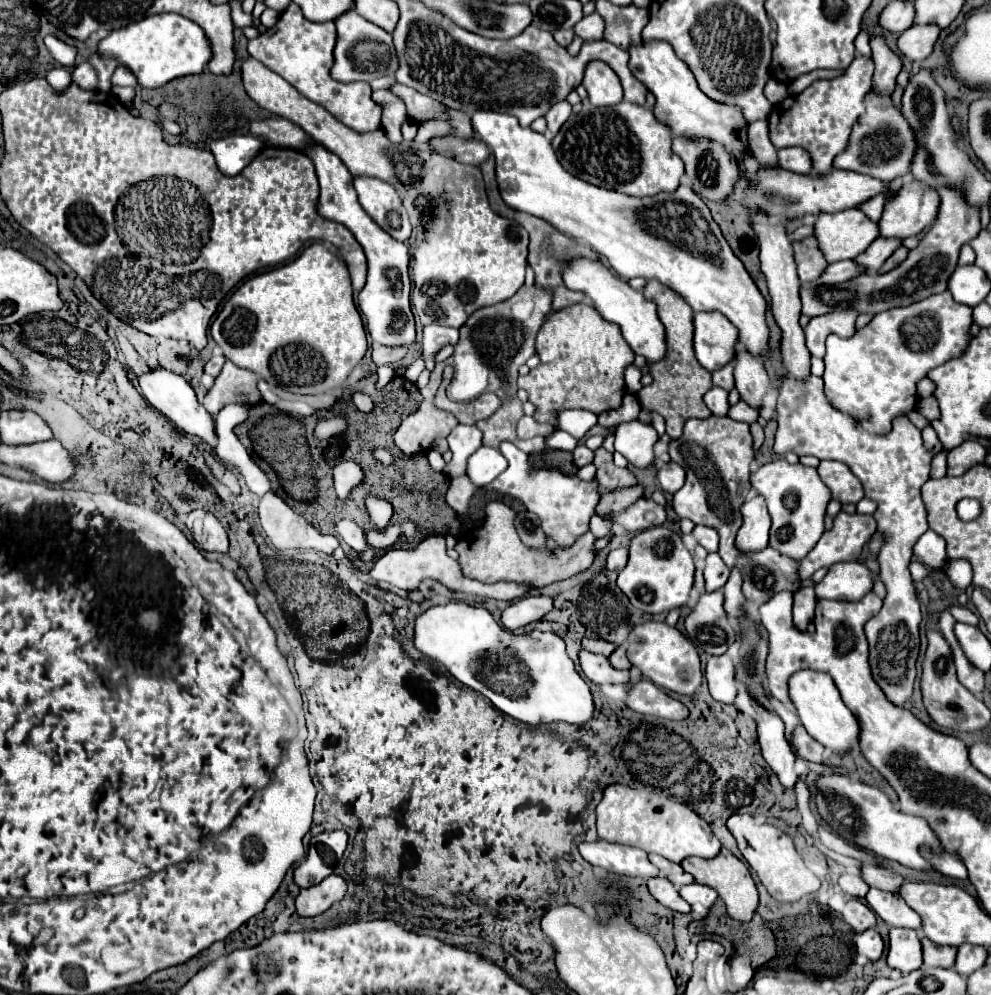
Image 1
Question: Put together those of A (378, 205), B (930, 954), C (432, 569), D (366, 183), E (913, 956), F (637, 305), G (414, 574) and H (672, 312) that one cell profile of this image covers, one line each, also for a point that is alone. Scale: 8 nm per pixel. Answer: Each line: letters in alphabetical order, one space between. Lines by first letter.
A D
B
C G
E
F
H

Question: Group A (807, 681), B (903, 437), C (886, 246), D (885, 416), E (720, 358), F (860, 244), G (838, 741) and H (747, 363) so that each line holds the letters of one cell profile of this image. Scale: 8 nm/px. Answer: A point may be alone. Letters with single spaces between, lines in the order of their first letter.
A G
B
C
D
E
F
H

